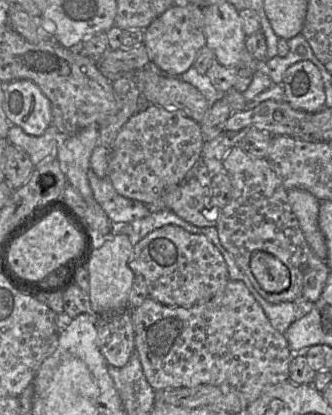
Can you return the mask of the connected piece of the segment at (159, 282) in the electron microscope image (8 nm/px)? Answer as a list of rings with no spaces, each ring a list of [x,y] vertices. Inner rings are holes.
[[[165,225],[133,247],[130,268],[144,277],[148,296],[170,307],[192,307],[212,299],[229,282],[227,264],[216,246],[203,234],[191,234],[176,225]]]

